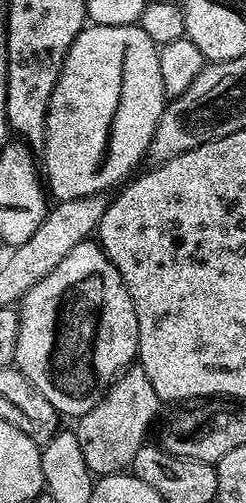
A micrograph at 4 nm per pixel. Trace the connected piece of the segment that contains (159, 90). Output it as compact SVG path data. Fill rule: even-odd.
M138 23L135 25L123 25L122 27L89 24L76 36L74 43L70 43L70 51L60 68L58 83L50 95L48 114L46 115L46 135L44 136L44 147L42 150L42 156L44 156L42 173L46 178L46 189L57 202L82 199L83 197L95 197L108 191L104 189L113 188L112 190L115 190L117 186L127 182L137 172L136 164L148 157L148 148L154 139L154 131L158 127L158 119L162 119L162 111L166 104L164 88L162 87L162 70L158 67L159 54L160 50L157 45L152 42L150 35L146 35L146 31L142 31L142 27Z

